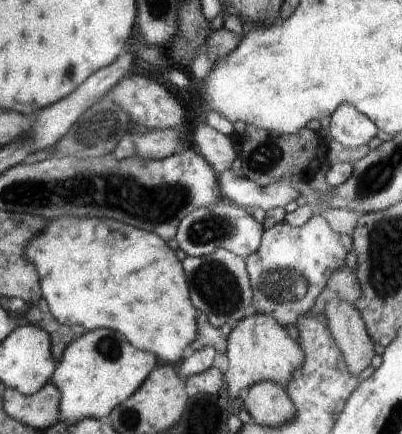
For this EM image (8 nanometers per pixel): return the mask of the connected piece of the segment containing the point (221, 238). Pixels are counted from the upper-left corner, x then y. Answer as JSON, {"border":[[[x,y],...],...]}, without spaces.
{"border":[[[222,199],[210,207],[194,209],[190,215],[186,215],[178,225],[175,239],[188,256],[204,257],[218,248],[224,248],[238,257],[246,258],[258,249],[264,230],[263,224],[252,216],[251,210]]]}

